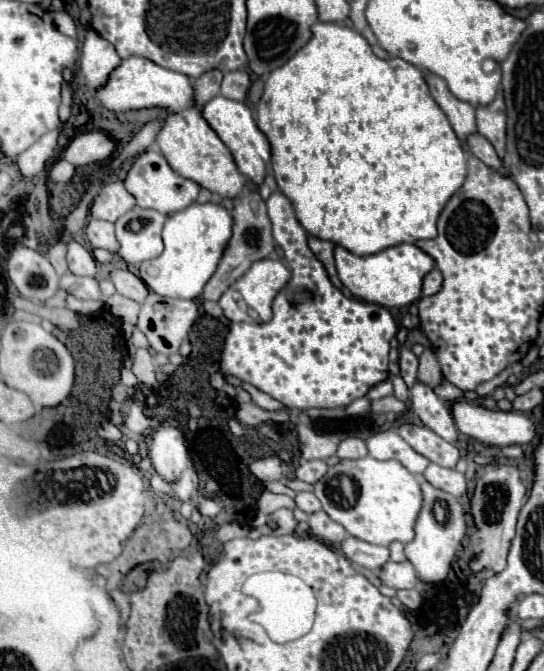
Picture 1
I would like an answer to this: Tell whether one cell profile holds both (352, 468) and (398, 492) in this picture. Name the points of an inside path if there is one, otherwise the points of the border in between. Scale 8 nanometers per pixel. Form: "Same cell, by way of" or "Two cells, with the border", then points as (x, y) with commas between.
Same cell, by way of (382, 492)

